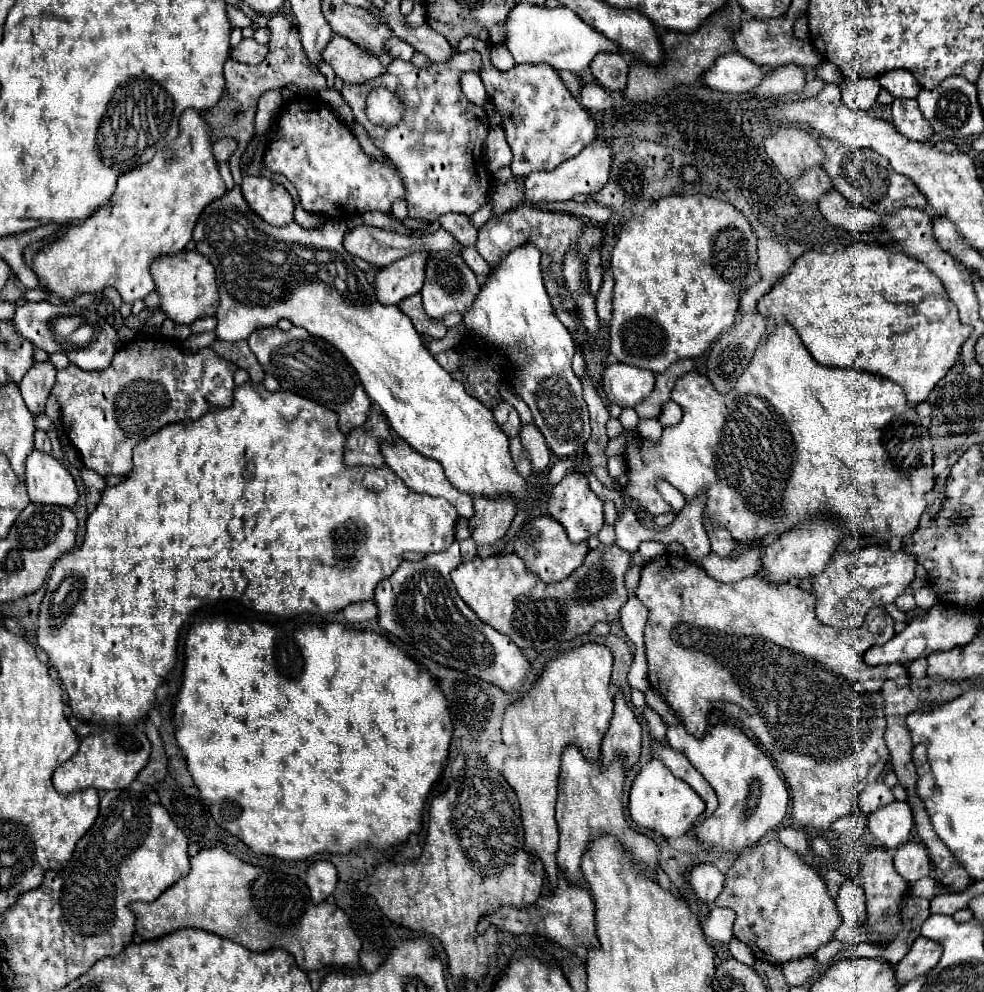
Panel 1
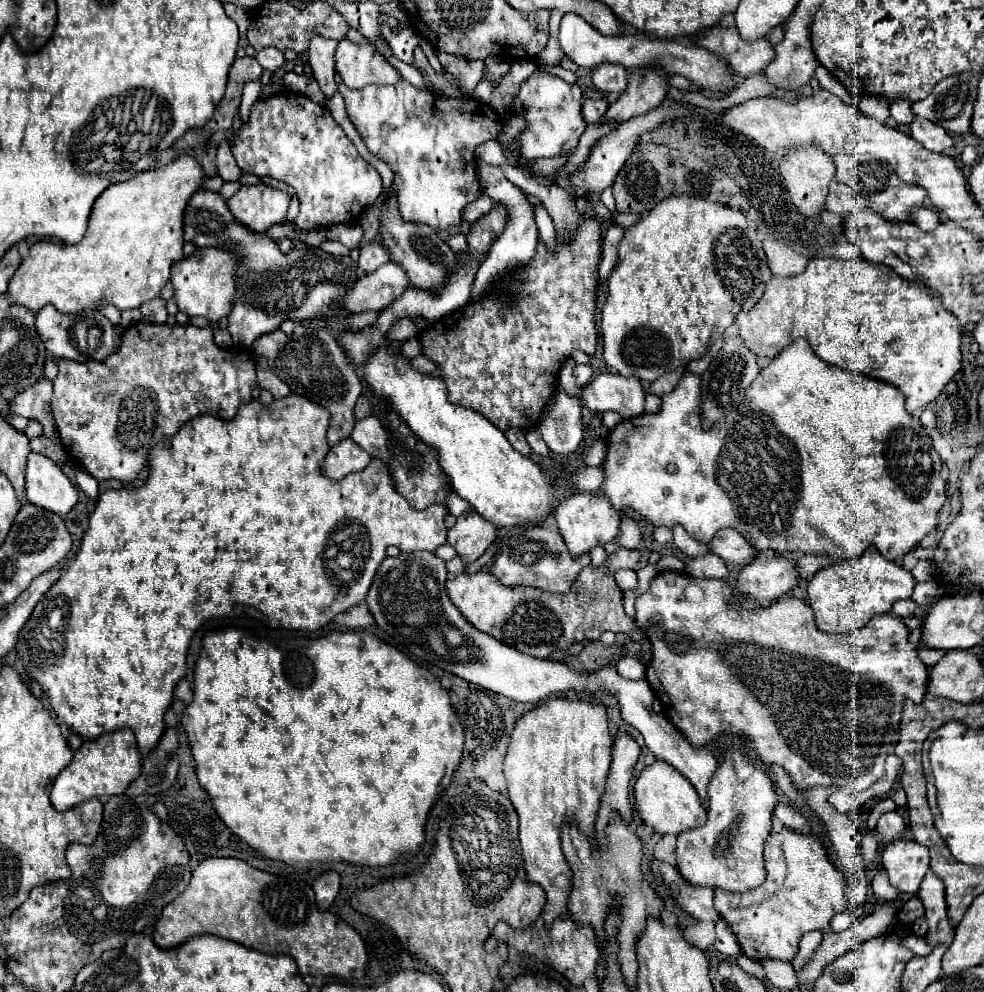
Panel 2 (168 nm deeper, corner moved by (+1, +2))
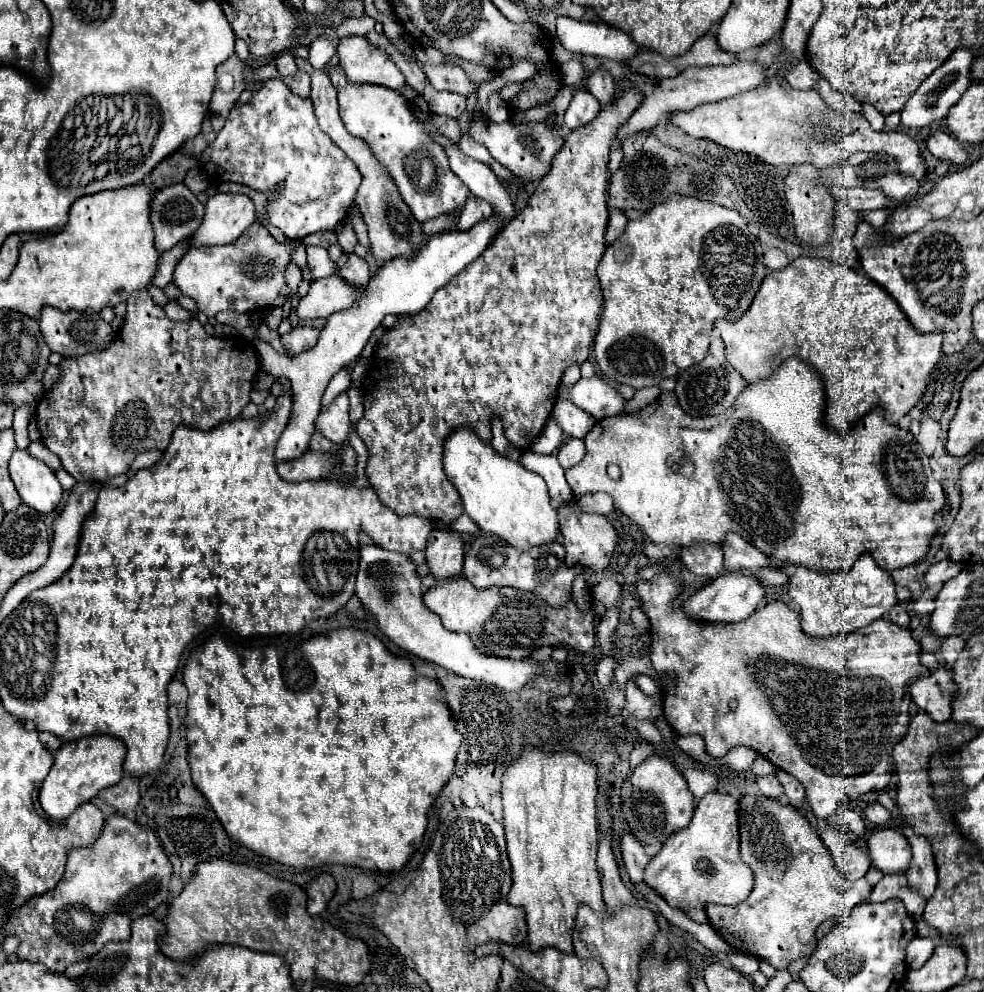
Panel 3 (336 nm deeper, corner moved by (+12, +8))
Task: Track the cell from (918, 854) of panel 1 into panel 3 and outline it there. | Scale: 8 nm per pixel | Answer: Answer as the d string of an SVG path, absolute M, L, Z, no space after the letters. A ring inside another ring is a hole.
M877 829L867 841L873 867L883 875L905 875L911 863L911 845L897 829Z

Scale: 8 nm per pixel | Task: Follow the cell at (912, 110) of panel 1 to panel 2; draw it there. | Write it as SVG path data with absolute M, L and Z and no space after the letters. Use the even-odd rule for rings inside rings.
M916 117L914 123L910 123L910 133L932 153L948 153L948 149L954 147L954 137L950 137L940 125L934 125L932 121L920 117Z

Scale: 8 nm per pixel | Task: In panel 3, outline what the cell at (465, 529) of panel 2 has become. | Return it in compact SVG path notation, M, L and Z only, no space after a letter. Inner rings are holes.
M433 529L425 553L427 553L427 565L437 579L461 575L465 555L465 541L461 533Z

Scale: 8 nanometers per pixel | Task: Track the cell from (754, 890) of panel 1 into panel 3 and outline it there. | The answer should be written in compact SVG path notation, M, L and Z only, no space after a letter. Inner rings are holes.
M751 795L741 797L741 813L739 813L739 833L741 833L741 859L755 873L755 887L751 895L731 907L731 905L715 905L709 903L705 907L709 925L739 953L753 955L757 959L769 961L775 969L787 969L787 965L799 957L809 957L815 951L815 929L833 917L839 911L851 911L857 903L869 899L871 885L865 879L855 883L845 881L845 877L837 871L831 853L819 839L819 835L811 829L811 823L791 805L781 805L773 799L753 799Z

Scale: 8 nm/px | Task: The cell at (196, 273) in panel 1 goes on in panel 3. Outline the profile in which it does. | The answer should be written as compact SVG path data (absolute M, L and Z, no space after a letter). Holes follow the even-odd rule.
M257 221L233 243L217 245L217 247L191 247L175 267L173 285L179 287L183 295L191 297L197 305L197 311L205 313L207 317L213 317L221 311L249 313L253 309L263 311L267 307L279 307L285 303L285 297L289 293L283 279L283 269L291 261L289 253L291 253L291 245L283 245L275 241L275 237Z

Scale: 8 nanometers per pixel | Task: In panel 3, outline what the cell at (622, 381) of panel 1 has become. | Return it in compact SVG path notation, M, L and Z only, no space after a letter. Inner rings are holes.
M601 377L591 379L579 379L569 389L559 387L559 397L571 399L579 409L587 411L595 419L605 419L611 415L621 415L625 411L625 399L623 395Z

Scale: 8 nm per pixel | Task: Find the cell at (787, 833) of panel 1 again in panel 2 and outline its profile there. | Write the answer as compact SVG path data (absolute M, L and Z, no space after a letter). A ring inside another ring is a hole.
M778 803L776 809L774 809L774 815L776 815L786 827L790 827L790 829L794 829L794 831L800 831L800 833L808 833L808 831L810 831L806 817L804 817L798 809L790 807L788 803Z

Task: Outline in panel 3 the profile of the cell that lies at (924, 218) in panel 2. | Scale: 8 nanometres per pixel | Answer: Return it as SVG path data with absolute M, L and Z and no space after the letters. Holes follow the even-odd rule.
M883 207L883 209L879 209L879 211L865 211L865 213L861 213L861 217L867 219L873 227L883 229L885 223L887 223L887 219L891 217L891 211L893 211L893 209L895 209L895 207Z

